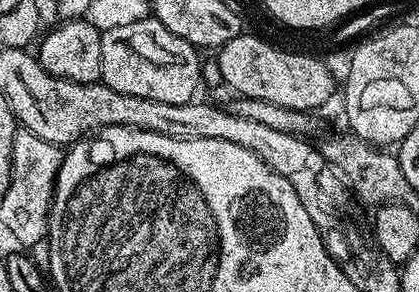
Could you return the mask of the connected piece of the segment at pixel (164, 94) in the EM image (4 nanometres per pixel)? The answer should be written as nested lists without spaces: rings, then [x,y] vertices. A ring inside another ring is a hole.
[[[154,16],[137,20],[136,23],[122,25],[119,28],[109,28],[102,31],[103,39],[101,40],[101,64],[103,65],[103,76],[101,81],[109,88],[113,88],[117,92],[125,92],[125,96],[145,96],[149,100],[161,100],[165,104],[185,104],[192,101],[196,97],[195,89],[199,86],[199,55],[200,51],[196,47],[191,46],[181,36],[174,35],[173,32],[158,21]]]

